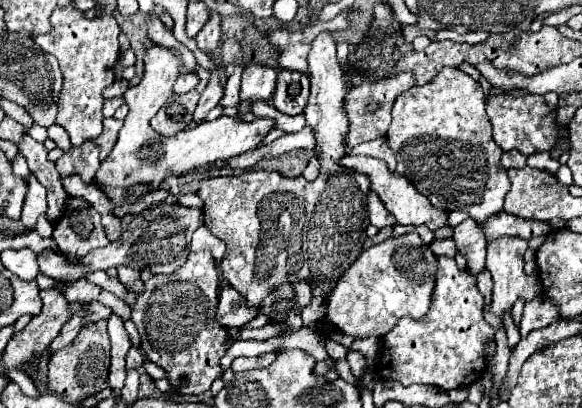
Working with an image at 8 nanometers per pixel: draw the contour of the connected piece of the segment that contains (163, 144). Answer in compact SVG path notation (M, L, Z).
M153 46L147 50L145 58L145 74L137 86L131 86L123 98L129 106L129 114L125 118L125 126L119 132L119 140L111 154L101 162L101 168L97 170L97 184L99 186L121 186L129 188L133 184L147 184L147 188L157 188L165 182L165 174L171 170L175 174L185 174L185 170L195 170L197 166L207 166L217 160L233 158L237 154L243 154L245 150L255 148L273 128L275 122L271 118L255 116L253 122L243 122L237 118L221 116L213 122L205 122L203 126L179 132L173 138L167 138L163 134L157 134L151 130L149 120L157 114L157 110L167 102L167 98L173 94L173 84L181 72L181 60L177 54L163 46Z

